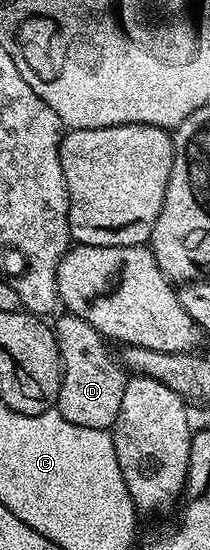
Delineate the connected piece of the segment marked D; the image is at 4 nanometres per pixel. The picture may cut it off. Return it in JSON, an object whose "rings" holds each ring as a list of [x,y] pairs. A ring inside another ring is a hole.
{"rings":[[[63,312],[58,322],[53,322],[54,338],[58,341],[58,352],[62,355],[62,386],[58,396],[56,412],[68,423],[76,423],[80,427],[92,427],[93,429],[113,430],[120,405],[123,402],[124,391],[128,380],[128,373],[117,360],[110,358],[106,350],[107,338],[102,336],[92,323],[80,319],[75,313]]]}

